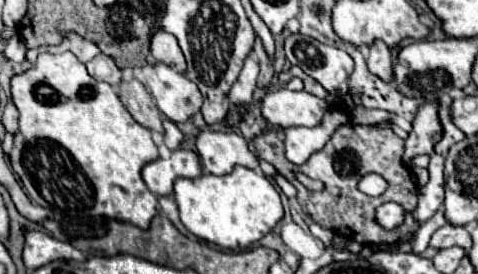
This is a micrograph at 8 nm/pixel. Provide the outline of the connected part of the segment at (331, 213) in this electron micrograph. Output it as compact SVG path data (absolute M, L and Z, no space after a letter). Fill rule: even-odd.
M345 123L341 125L327 145L313 153L305 165L285 165L285 155L283 155L283 135L277 135L275 131L263 133L255 137L255 147L261 159L269 161L277 171L281 171L297 189L297 203L301 205L301 213L311 217L315 223L319 223L325 229L331 229L347 239L353 239L361 245L371 245L371 243L391 243L391 241L407 241L413 231L417 231L417 223L413 219L413 211L417 207L417 185L413 189L413 179L411 171L407 165L403 165L403 139L399 139L389 127L377 127L377 125L359 125L359 123ZM297 173L305 173L311 179L321 179L325 183L325 189L321 193L311 193L303 189L299 181L295 181ZM365 173L379 173L389 181L387 191L383 197L367 197L357 189L357 181ZM387 201L395 201L405 209L405 221L393 231L383 229L377 223L375 209Z

